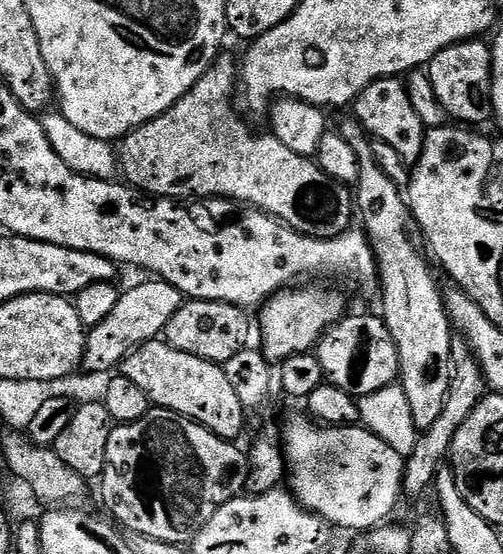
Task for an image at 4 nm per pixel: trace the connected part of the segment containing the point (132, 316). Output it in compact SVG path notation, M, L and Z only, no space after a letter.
M160 280L141 282L122 293L115 309L103 320L103 324L92 327L85 340L83 370L89 374L105 374L116 371L122 360L143 344L160 339L167 328L167 320L179 312L183 296L171 284Z

